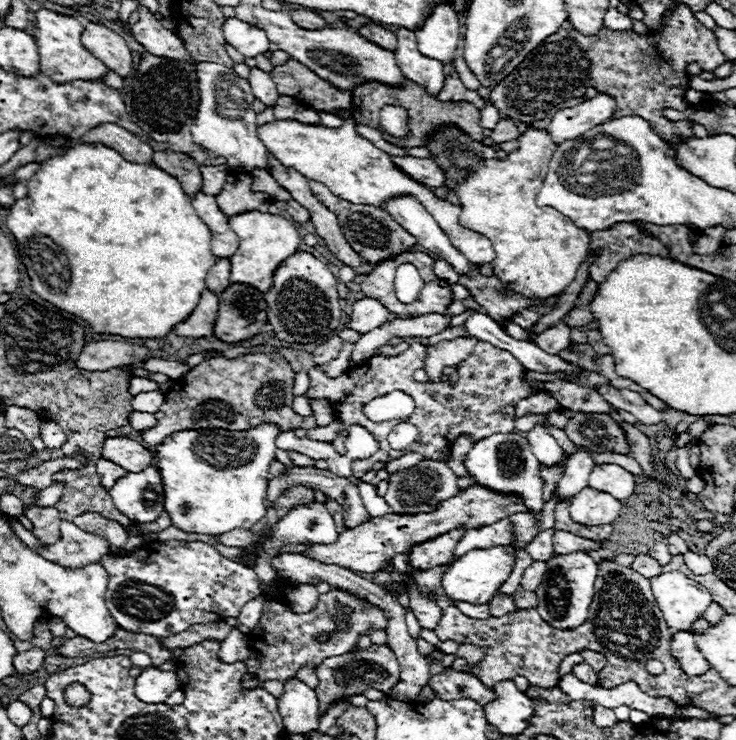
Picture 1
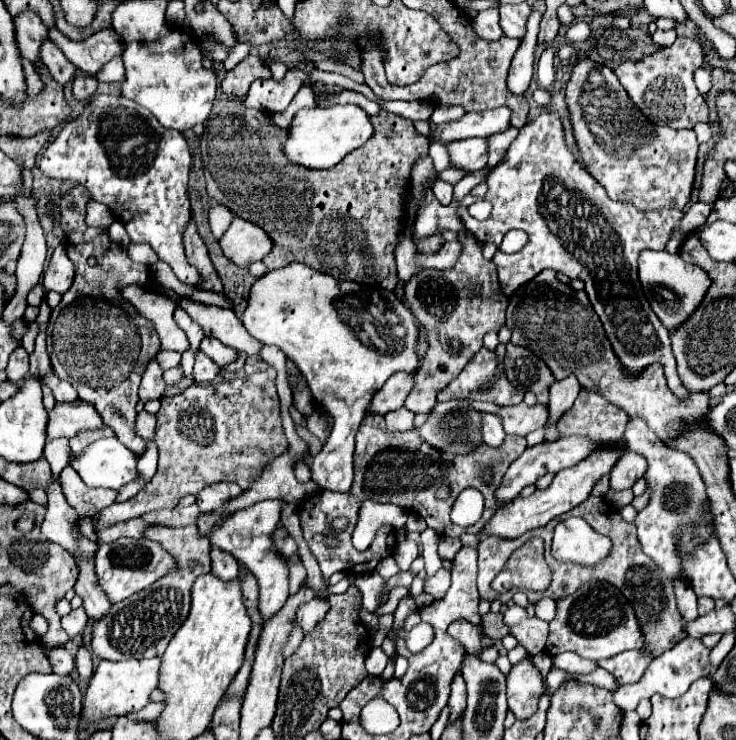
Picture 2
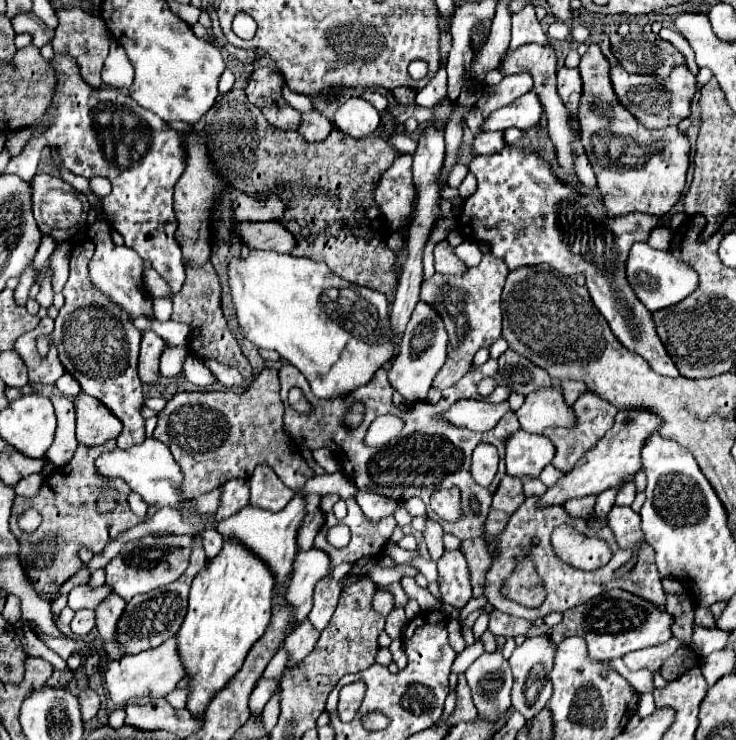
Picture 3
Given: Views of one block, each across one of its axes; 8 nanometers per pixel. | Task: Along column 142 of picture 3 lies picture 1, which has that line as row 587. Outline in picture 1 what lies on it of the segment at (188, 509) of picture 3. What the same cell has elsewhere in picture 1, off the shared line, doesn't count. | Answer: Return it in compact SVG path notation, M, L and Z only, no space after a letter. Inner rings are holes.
M492 546L492 548L476 548L460 556L450 568L442 574L442 590L450 600L464 600L470 604L486 604L492 596L496 596L498 588L508 580L512 568L516 564L514 550L508 546Z

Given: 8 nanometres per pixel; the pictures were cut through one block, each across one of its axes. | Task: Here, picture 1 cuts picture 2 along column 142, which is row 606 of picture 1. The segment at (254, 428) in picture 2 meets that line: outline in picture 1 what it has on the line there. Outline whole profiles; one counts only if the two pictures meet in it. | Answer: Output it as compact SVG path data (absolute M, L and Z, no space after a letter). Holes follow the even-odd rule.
M496 594L488 606L490 606L490 616L506 616L516 610L512 596L508 596L508 594Z

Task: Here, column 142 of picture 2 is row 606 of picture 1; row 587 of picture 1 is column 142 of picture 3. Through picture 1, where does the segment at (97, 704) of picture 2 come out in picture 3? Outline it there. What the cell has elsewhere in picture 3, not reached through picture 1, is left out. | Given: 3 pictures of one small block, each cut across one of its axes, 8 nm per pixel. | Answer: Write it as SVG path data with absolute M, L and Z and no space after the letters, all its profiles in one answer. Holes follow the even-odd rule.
M168 638L162 646L156 646L152 650L124 656L120 660L114 660L108 664L106 670L106 688L110 692L110 700L116 706L126 706L130 702L146 704L152 698L158 698L162 694L168 694L176 688L176 684L184 678L186 670L182 666L182 656L178 654L178 640Z

